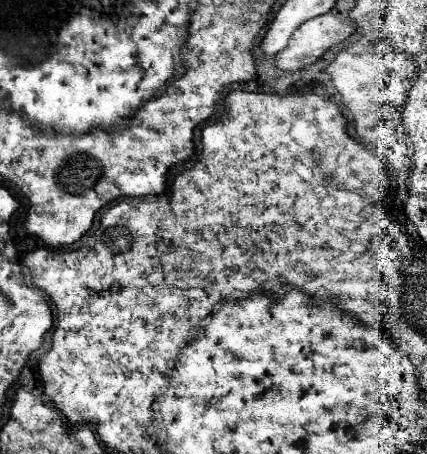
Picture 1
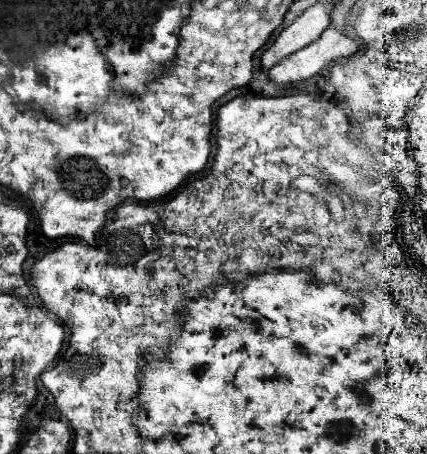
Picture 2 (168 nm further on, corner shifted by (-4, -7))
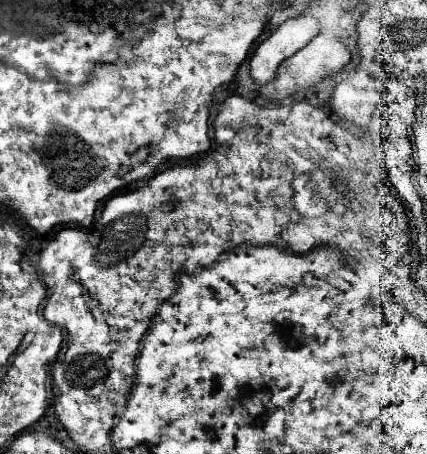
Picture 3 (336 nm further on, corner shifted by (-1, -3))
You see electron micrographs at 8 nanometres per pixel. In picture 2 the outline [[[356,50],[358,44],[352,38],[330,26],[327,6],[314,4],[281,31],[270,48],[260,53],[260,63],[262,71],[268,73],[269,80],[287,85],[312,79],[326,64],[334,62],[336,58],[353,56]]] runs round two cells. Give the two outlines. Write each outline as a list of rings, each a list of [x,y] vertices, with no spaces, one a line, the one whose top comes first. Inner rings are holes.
[[[314,4],[300,14],[293,24],[281,31],[270,48],[260,53],[262,71],[267,73],[276,63],[285,60],[293,52],[315,42],[329,27],[331,26],[327,6]]]
[[[329,27],[315,42],[276,63],[276,66],[267,72],[268,78],[280,85],[312,79],[326,64],[334,62],[336,58],[353,56],[356,50],[358,44],[352,38],[344,36],[337,28]]]

